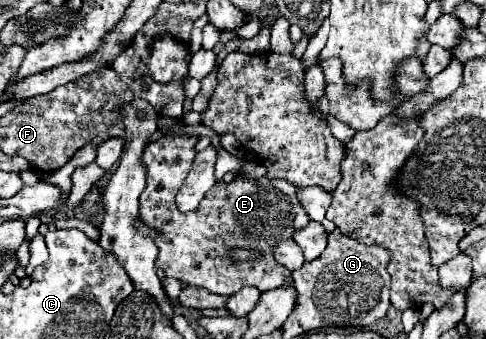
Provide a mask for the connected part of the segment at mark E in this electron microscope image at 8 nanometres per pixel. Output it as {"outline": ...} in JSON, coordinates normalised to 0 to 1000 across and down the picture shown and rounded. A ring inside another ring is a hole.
{"outline":[[[381,401],[327,407],[327,413],[311,419],[311,431],[302,431],[302,454],[294,460],[294,478],[302,478],[302,555],[294,560],[294,572],[286,584],[286,637],[311,673],[319,673],[335,690],[335,702],[319,708],[319,720],[327,732],[323,785],[331,796],[340,796],[344,814],[364,820],[364,826],[381,832],[385,844],[426,850],[430,861],[463,867],[463,873],[484,867],[500,844],[525,844],[541,861],[582,844],[582,832],[595,820],[599,802],[566,767],[562,743],[578,708],[599,708],[607,684],[623,678],[636,661],[636,637],[623,619],[623,602],[611,578],[615,549],[607,549],[603,537],[591,537],[591,531],[558,531],[549,519],[525,525],[525,531],[488,519],[475,543],[447,537],[434,555],[434,572],[426,572],[426,584],[414,596],[414,608],[405,619],[368,625],[364,602],[360,602],[360,581],[393,499],[403,460],[405,419],[409,419],[409,407],[381,407]],[[484,732],[529,737],[537,755],[525,767],[512,767],[512,773],[479,773],[471,761],[471,743]]]}

